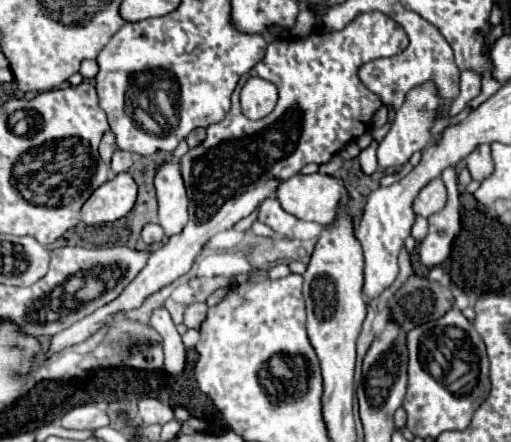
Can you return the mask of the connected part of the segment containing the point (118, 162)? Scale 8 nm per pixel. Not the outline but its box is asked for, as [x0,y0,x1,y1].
[111,151,133,173]

